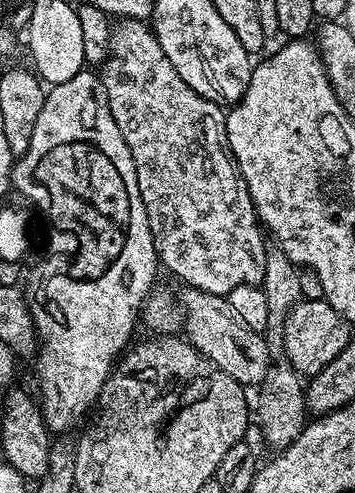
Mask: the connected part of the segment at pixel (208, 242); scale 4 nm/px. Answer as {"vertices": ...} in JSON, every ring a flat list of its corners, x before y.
{"vertices":[[122,19,113,26,110,35,110,55,100,69,100,76,104,83,104,91,108,91,108,107,112,111,112,119,116,119,116,127,120,127,120,135,124,135,124,143,128,143,128,151,132,151,132,159,136,163,136,183,140,187,140,199,144,199,144,211,148,215,148,227,152,231,154,246,158,252,161,268,166,269,174,277,179,277,183,286,208,291,212,295,225,297,232,291,232,287,241,285,261,285,265,277,265,259,268,246,264,230,254,213,254,204,246,186,246,180,240,175,234,158,230,156,226,147,226,113,223,106,214,101,204,99,176,75,176,67,168,63,168,55,154,38,151,26,140,19]]}

